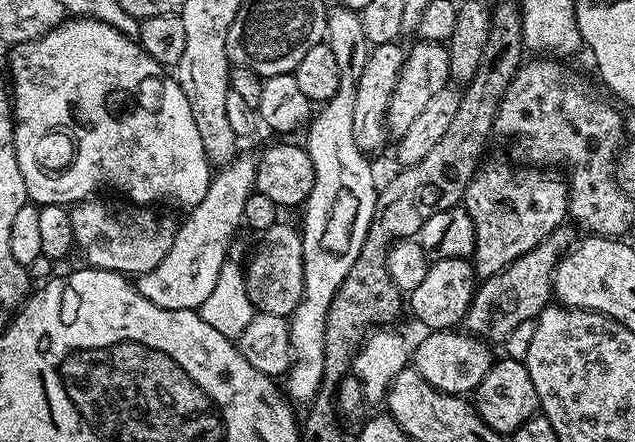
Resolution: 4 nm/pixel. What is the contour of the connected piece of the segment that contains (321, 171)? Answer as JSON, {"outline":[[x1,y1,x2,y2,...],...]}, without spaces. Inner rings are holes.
{"outline":[[340,83,337,93,328,103,322,104,306,124,305,146,313,161,313,189,301,208,303,214,303,300,289,317,292,361,286,372,285,391,292,400,315,398,323,383,325,369,325,321,329,305,353,261,365,245,369,225,375,216,379,200,375,171,368,156,353,138,353,101,357,91,347,91],[295,398,295,399,294,399]]}

